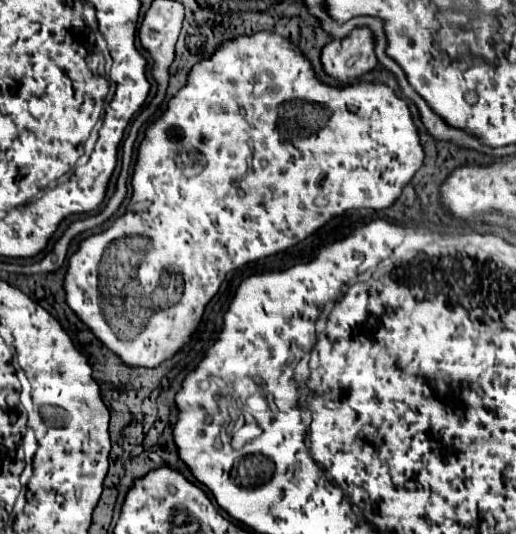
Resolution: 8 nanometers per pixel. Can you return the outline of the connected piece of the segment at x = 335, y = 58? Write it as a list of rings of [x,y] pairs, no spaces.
[[[353,28],[345,38],[331,40],[321,54],[323,68],[335,80],[361,76],[377,66],[375,34],[371,28]]]

